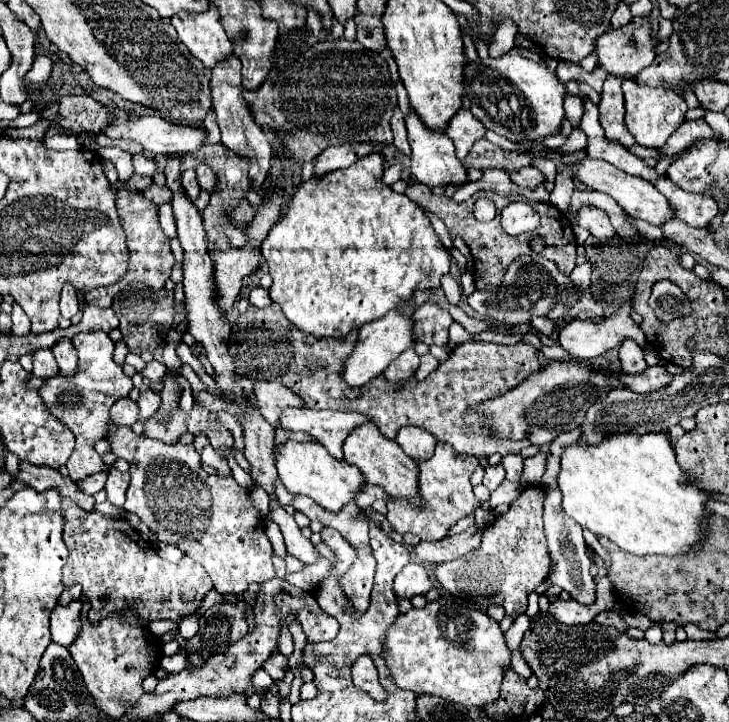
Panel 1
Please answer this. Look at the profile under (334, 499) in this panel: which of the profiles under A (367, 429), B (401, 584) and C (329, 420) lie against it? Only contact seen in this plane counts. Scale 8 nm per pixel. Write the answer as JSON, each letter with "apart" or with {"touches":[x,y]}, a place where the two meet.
{"A":{"touches":[355,467]},"B":"apart","C":{"touches":[329,452]}}

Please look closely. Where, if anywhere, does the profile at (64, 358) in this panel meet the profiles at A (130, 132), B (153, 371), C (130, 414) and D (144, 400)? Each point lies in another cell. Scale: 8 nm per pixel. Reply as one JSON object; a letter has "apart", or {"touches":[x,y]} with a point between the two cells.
{"A":"apart","B":"apart","C":"apart","D":"apart"}

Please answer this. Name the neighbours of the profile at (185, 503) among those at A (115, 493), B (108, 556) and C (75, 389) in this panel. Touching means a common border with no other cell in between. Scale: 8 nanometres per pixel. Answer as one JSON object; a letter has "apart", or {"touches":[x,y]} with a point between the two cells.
{"A":{"touches":[127,488]},"B":{"touches":[202,567]},"C":{"touches":[107,429]}}

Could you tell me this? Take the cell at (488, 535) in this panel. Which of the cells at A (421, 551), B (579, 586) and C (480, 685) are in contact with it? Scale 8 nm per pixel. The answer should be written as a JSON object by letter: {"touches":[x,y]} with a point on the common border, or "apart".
{"A":{"touches":[466,552]},"B":{"touches":[545,536]},"C":{"touches":[464,603]}}

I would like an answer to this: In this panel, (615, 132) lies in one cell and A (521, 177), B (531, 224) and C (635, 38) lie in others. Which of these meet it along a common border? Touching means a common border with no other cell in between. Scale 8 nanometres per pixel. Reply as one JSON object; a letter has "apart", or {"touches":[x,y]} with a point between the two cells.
{"A":"apart","B":"apart","C":{"touches":[616,74]}}

